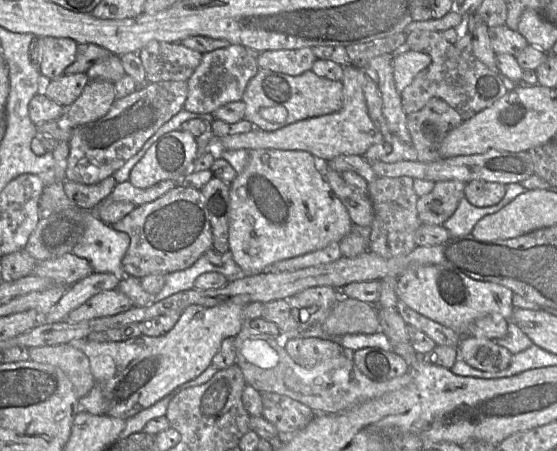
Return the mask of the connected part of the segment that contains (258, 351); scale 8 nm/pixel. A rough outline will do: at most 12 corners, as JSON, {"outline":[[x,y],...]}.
{"outline":[[245,324],[235,364],[259,393],[287,396],[316,414],[397,391],[408,373],[372,382],[355,351],[300,367],[275,337]]}

